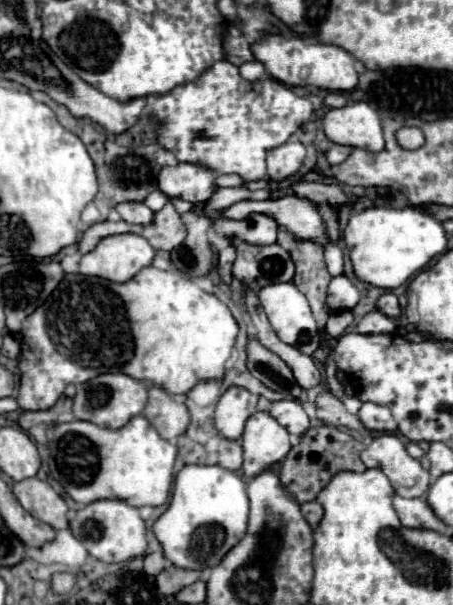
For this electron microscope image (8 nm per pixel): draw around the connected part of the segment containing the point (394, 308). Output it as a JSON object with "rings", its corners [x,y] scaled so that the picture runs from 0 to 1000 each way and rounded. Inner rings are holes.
{"rings":[[[859,484],[859,501],[854,501],[854,498],[845,498],[845,501],[841,501],[841,514],[845,514],[845,517],[854,517],[854,521],[863,521],[863,524],[876,524],[876,521],[885,517],[881,498],[876,498],[876,491],[872,491],[868,484]]]}

